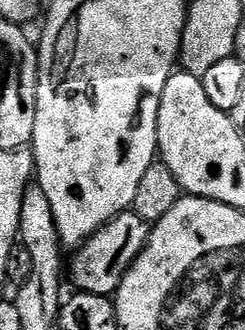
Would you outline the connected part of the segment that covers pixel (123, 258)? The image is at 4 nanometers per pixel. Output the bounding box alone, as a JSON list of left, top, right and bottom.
[72,210,150,297]

